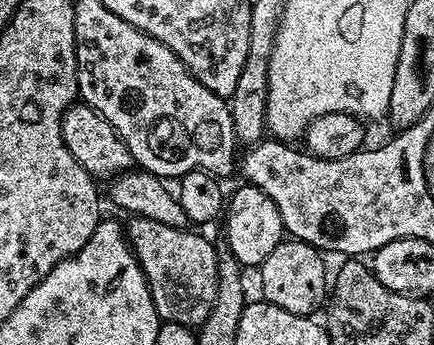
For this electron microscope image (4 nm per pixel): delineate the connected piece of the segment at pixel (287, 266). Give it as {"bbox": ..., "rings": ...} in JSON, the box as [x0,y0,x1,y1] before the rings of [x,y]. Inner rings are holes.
{"bbox":[258,240,329,315],"rings":[[[284,240],[269,252],[262,266],[258,267],[259,282],[263,285],[262,297],[268,302],[285,308],[285,312],[314,315],[319,305],[324,305],[329,294],[329,270],[323,263],[324,255],[307,242]]]}

